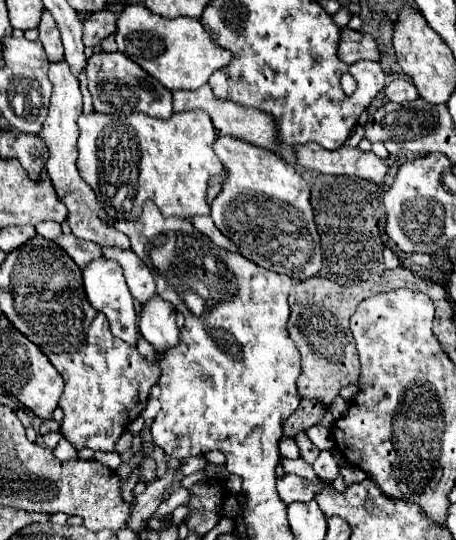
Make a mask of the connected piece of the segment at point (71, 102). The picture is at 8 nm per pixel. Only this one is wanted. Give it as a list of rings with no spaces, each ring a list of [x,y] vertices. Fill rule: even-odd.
[[[65,60],[49,64],[49,80],[53,84],[53,94],[49,100],[49,114],[43,122],[39,136],[45,140],[45,144],[49,148],[47,174],[57,190],[57,196],[63,200],[63,204],[67,204],[67,210],[69,210],[67,224],[71,226],[73,234],[81,240],[91,240],[91,242],[97,242],[99,246],[129,248],[129,238],[123,232],[117,232],[113,226],[109,228],[107,214],[97,204],[95,192],[91,190],[91,186],[87,182],[83,182],[83,178],[79,176],[79,170],[77,170],[77,138],[79,138],[77,116],[83,112],[79,80],[69,72],[69,64]]]

